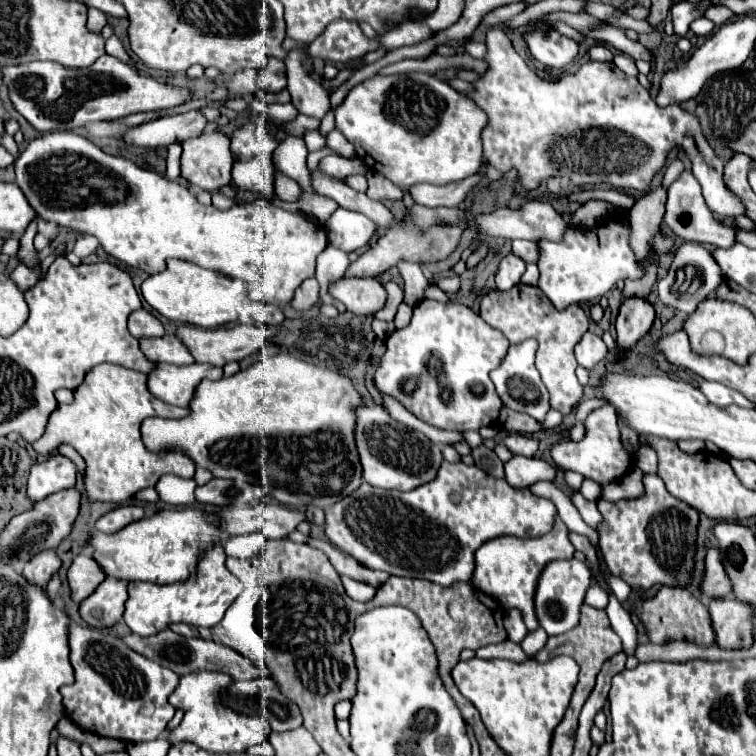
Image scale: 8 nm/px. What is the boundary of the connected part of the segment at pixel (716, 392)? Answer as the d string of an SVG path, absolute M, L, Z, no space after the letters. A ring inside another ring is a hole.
M702 381L700 391L706 395L706 399L718 407L738 405L738 407L754 407L752 403L746 403L744 395L738 395L738 391L730 391L730 387L722 387L722 383L710 383Z

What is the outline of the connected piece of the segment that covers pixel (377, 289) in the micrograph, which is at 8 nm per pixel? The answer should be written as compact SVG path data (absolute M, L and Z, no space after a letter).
M338 279L328 293L340 299L354 315L374 315L386 307L388 293L378 279Z

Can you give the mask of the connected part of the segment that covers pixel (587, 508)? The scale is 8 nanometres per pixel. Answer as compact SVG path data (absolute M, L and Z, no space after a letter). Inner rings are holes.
M572 493L572 503L576 505L576 509L578 509L578 513L582 515L582 519L584 519L584 523L586 525L590 525L590 527L598 527L600 523L602 523L602 515L600 515L600 511L596 509L596 503L594 501L588 501L588 499L584 499L580 493Z

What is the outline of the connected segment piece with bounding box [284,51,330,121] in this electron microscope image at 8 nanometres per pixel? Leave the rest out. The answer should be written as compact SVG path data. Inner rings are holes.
M290 51L286 57L286 69L288 69L288 91L292 95L294 107L316 119L324 119L324 115L330 111L330 95L322 89L322 85L308 77L304 65L302 65L302 51Z

